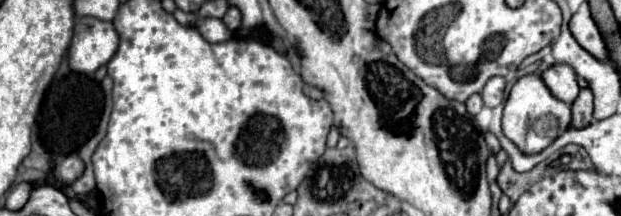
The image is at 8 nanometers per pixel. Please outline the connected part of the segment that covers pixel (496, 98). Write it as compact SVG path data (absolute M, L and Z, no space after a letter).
M503 77L489 79L481 91L485 107L497 107L503 101L503 95L505 95L505 79Z

